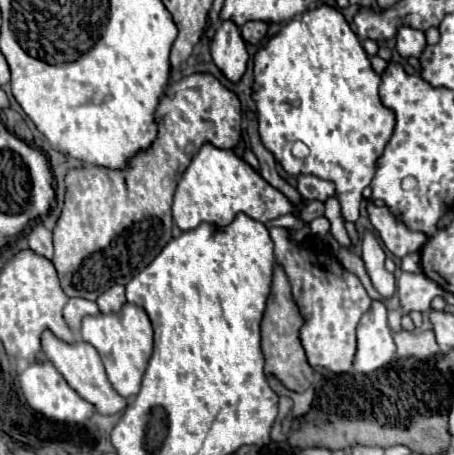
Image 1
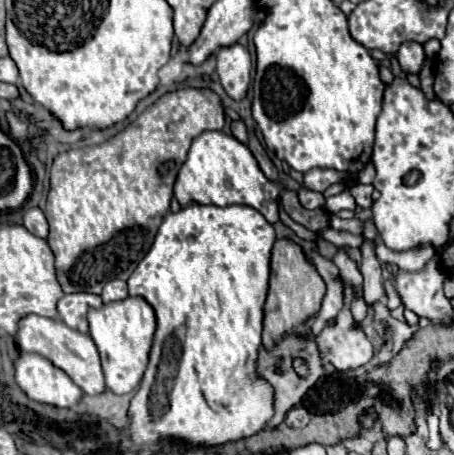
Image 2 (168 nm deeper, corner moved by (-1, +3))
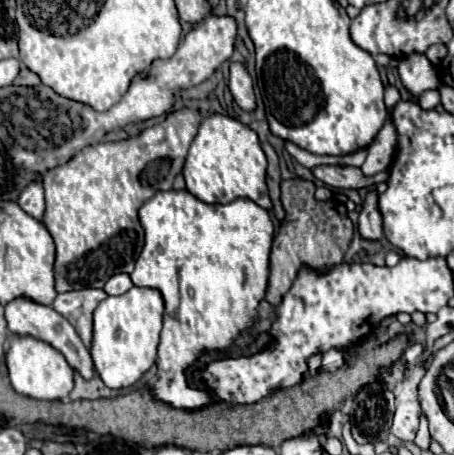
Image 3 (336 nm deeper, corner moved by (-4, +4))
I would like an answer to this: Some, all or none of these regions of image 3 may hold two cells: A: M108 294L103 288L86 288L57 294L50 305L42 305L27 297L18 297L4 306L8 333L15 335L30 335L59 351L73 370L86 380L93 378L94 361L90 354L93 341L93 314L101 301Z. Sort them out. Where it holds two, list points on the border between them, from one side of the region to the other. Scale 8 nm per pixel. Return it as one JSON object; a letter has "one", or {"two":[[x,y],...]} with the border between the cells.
{"A":{"two":[[51,307],[68,321],[88,350]]}}

